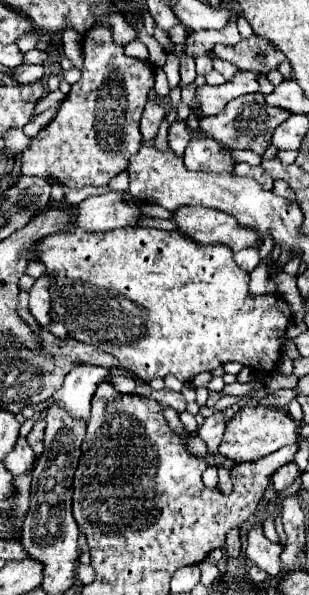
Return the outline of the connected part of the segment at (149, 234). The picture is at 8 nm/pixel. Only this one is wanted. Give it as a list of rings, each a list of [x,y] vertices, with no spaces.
[[[70,228],[66,232],[56,232],[50,236],[44,236],[36,242],[34,256],[46,266],[44,276],[50,276],[50,296],[52,296],[52,308],[50,318],[62,322],[68,328],[70,338],[88,342],[108,354],[112,354],[122,368],[128,368],[136,372],[144,382],[150,382],[152,378],[166,378],[168,374],[174,374],[180,382],[188,384],[192,378],[200,372],[212,372],[214,368],[226,364],[226,362],[238,362],[242,366],[252,366],[260,374],[270,374],[276,368],[276,362],[280,358],[280,348],[286,342],[286,326],[292,320],[292,312],[288,312],[288,304],[282,296],[266,294],[266,296],[250,296],[246,292],[248,288],[248,274],[240,270],[232,258],[232,250],[224,244],[204,246],[194,242],[192,238],[180,234],[180,232],[164,232],[158,228],[120,228],[112,232],[86,232],[82,228]]]

